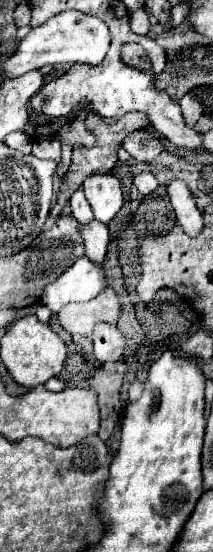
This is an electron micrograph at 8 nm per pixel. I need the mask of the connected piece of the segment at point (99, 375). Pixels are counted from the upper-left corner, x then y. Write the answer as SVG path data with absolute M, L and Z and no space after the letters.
M123 361L105 363L95 371L91 379L87 379L87 387L93 387L99 399L99 411L101 411L99 437L103 441L109 439L109 435L113 433L119 421L119 413L121 413L119 389L121 389L125 371L127 371L127 365Z

